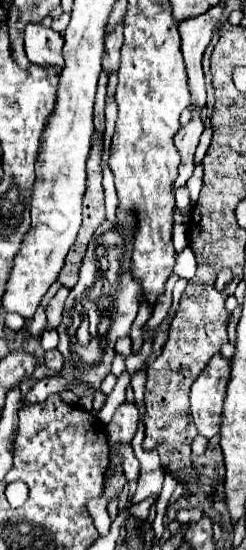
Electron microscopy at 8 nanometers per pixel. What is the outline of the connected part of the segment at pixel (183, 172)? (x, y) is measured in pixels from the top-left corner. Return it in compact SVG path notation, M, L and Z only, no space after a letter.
M193 110L193 120L191 124L183 126L177 136L175 136L175 146L179 150L179 156L181 156L181 166L179 166L179 176L175 178L173 182L173 188L183 188L185 182L191 178L193 174L193 156L195 156L195 150L197 150L197 144L199 144L199 136L203 134L203 122L201 122L201 116L199 116L199 110Z

